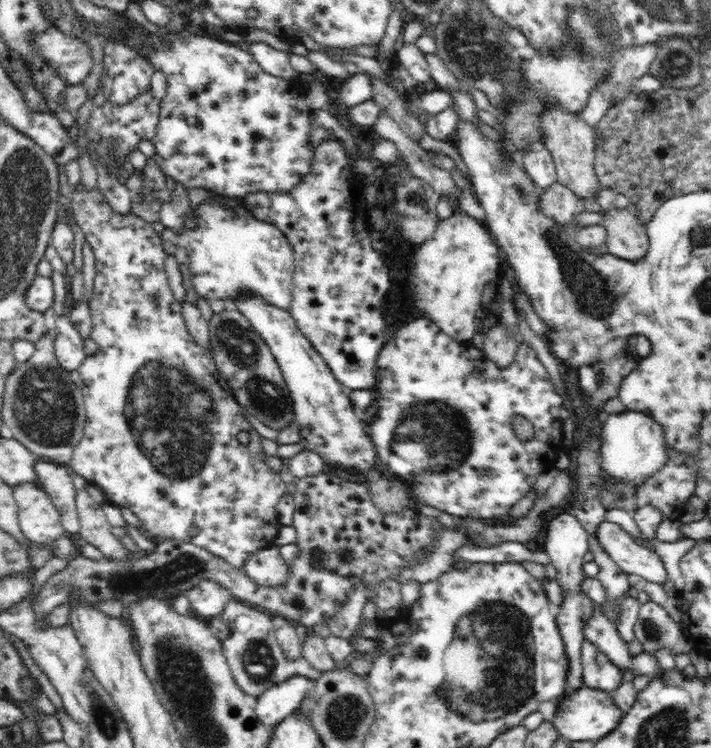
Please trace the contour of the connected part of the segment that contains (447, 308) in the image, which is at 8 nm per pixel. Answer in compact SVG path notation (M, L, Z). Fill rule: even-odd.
M460 209L453 212L448 220L439 222L437 232L430 239L414 247L405 273L408 274L410 284L414 286L413 300L422 317L428 317L454 340L471 341L478 330L484 286L488 282L497 282L500 274L500 248L486 226L479 224L466 211Z

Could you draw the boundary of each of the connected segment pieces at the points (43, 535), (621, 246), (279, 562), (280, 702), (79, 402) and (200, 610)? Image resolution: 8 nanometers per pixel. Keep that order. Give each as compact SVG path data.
M36 483L13 486L22 534L30 542L52 544L66 534L59 512L48 493Z
M614 207L607 213L601 215L603 215L602 226L607 232L605 244L608 248L608 252L612 253L614 256L618 256L618 258L630 261L637 261L646 254L646 251L649 249L647 230L645 226L639 223L638 219L627 207L624 209Z
M272 546L254 552L244 568L244 572L258 586L269 586L278 588L284 586L290 576L290 566L284 561L279 547Z
M294 675L270 688L256 699L255 714L266 727L274 728L284 718L296 714L310 690L310 679Z
M55 332L44 333L35 343L32 356L26 363L17 363L12 374L6 377L3 409L3 422L12 430L13 438L21 442L30 452L42 459L50 460L60 465L67 465L72 458L74 446L83 437L85 425L85 404L78 384L72 381L71 372L67 372L58 363L54 348Z
M202 580L184 595L190 601L193 614L205 620L221 616L226 604L235 600L224 586L210 580Z

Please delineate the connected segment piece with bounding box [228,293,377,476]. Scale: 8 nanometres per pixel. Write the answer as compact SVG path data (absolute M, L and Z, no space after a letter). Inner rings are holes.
M240 293L228 305L249 320L275 356L294 403L294 422L300 428L304 450L320 453L326 464L352 469L366 476L377 456L372 438L364 432L364 424L354 413L354 406L346 396L343 384L338 382L320 353L300 332L294 317L288 310L246 293Z

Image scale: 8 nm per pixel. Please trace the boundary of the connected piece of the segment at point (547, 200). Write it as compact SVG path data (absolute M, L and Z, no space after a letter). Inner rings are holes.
M556 182L541 191L540 209L551 220L567 226L581 210L580 198L570 187Z

